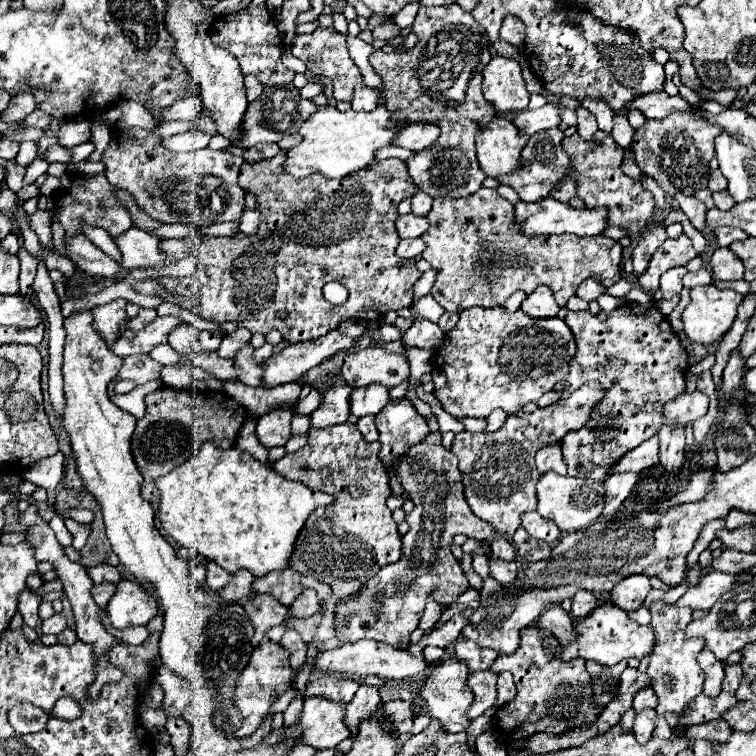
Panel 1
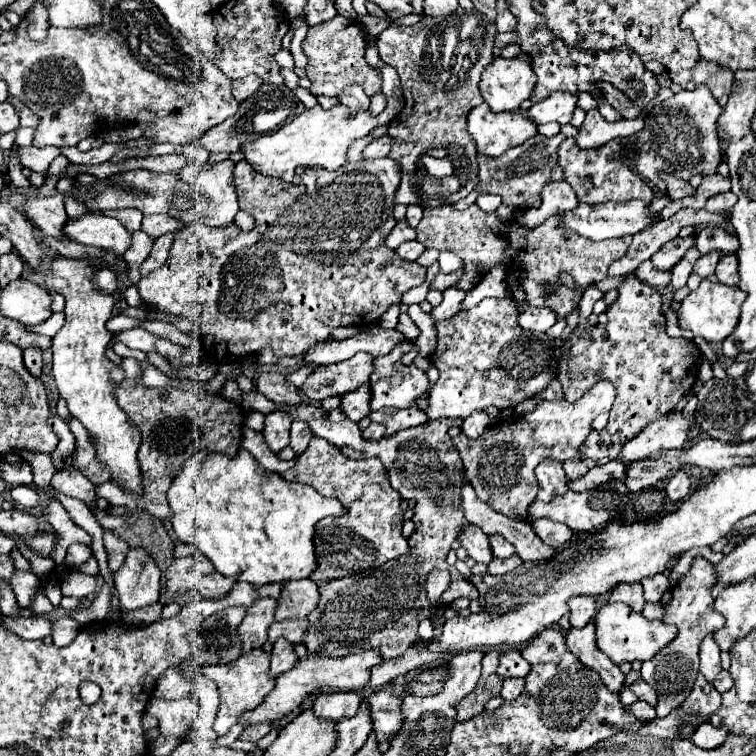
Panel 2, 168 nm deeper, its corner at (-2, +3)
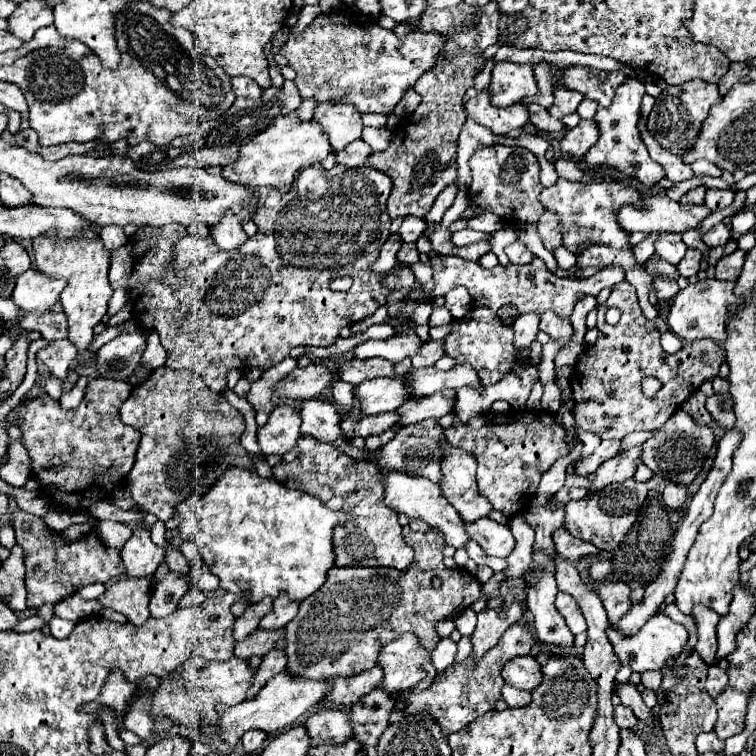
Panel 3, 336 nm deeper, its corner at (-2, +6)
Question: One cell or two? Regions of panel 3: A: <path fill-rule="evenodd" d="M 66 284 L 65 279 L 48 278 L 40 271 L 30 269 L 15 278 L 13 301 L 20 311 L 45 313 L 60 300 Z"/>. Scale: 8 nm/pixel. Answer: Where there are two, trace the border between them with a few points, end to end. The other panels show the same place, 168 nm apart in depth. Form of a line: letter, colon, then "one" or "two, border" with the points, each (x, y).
A: one

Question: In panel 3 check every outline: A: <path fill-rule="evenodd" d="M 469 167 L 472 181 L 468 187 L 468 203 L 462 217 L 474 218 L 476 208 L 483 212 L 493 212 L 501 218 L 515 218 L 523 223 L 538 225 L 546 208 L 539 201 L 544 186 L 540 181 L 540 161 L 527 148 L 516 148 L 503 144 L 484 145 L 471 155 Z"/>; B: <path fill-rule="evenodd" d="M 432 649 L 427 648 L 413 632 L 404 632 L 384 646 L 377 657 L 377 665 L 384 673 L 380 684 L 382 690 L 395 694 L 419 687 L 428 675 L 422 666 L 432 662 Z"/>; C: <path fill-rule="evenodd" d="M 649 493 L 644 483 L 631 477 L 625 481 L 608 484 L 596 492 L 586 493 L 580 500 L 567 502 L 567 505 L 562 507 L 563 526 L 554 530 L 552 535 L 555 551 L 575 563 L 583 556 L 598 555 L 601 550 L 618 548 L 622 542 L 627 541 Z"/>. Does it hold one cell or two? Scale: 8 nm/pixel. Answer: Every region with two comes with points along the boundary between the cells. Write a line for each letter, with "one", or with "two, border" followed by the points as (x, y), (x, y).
A: one
B: one
C: two, border (563, 525), (573, 535), (591, 542), (600, 550)

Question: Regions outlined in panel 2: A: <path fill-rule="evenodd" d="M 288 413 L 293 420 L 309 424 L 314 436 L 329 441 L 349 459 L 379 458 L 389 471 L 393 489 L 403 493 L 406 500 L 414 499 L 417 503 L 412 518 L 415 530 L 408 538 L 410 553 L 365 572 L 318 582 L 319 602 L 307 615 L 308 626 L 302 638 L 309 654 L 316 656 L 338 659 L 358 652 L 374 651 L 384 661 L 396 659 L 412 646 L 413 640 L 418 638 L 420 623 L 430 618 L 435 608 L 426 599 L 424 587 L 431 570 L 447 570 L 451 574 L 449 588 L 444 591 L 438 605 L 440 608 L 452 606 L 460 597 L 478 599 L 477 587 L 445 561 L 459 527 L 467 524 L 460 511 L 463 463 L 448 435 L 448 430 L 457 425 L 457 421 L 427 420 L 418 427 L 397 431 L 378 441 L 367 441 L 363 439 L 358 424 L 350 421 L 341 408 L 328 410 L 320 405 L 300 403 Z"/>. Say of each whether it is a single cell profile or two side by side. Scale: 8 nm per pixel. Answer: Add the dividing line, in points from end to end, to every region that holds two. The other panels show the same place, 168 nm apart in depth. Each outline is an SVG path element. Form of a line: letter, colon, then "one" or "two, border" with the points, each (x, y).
A: one

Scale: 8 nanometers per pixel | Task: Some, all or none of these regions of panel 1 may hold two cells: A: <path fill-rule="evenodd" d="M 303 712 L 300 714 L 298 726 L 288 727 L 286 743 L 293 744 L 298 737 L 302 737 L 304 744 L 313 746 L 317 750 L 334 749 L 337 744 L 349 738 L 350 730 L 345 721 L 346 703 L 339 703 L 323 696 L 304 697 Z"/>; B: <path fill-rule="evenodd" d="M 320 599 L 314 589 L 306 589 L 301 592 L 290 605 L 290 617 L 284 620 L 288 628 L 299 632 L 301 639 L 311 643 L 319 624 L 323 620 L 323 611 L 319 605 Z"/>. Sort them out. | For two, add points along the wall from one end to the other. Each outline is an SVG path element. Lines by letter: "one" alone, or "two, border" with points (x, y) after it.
A: one
B: two, border (319, 610), (306, 617), (291, 616)

